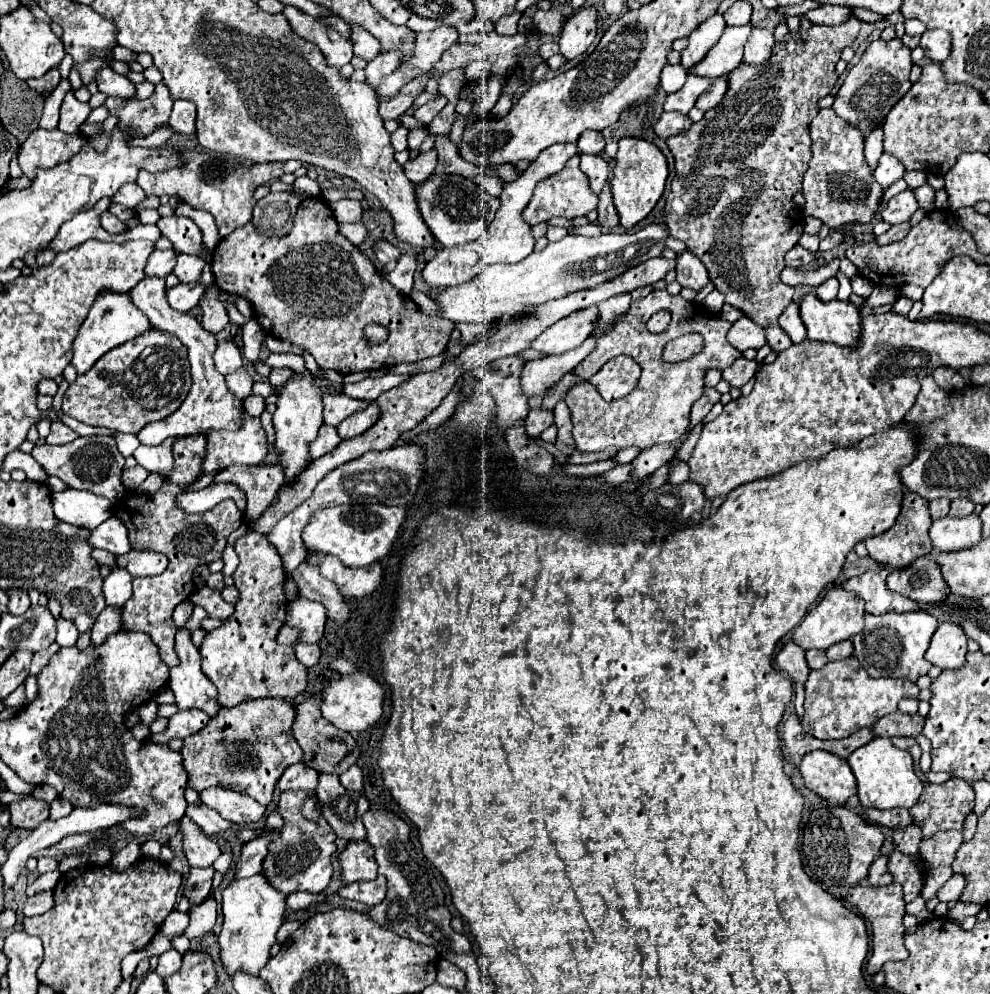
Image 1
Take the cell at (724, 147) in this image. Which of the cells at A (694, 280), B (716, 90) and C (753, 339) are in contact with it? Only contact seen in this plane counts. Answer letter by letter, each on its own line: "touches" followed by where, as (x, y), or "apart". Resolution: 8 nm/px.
A: touches (701, 262)
B: touches (723, 97)
C: touches (758, 325)

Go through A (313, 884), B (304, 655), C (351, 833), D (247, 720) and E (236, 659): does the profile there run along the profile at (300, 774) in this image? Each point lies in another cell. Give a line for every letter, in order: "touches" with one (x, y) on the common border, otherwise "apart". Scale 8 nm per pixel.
A: touches (295, 790)
B: apart
C: touches (317, 781)
D: touches (285, 769)
E: apart

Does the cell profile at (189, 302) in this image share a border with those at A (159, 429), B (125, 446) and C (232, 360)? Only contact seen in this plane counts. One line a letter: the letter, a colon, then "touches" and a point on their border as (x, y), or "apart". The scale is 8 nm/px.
A: touches (170, 304)
B: apart
C: apart

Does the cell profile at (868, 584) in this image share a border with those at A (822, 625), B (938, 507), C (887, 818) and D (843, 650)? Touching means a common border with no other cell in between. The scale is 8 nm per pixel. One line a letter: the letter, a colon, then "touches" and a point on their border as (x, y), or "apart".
A: touches (856, 595)
B: apart
C: apart
D: apart

